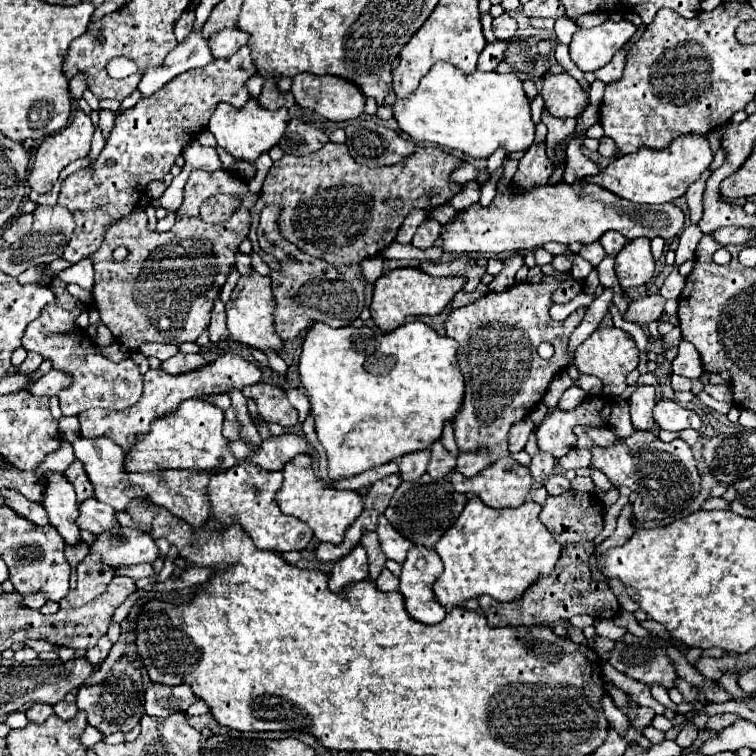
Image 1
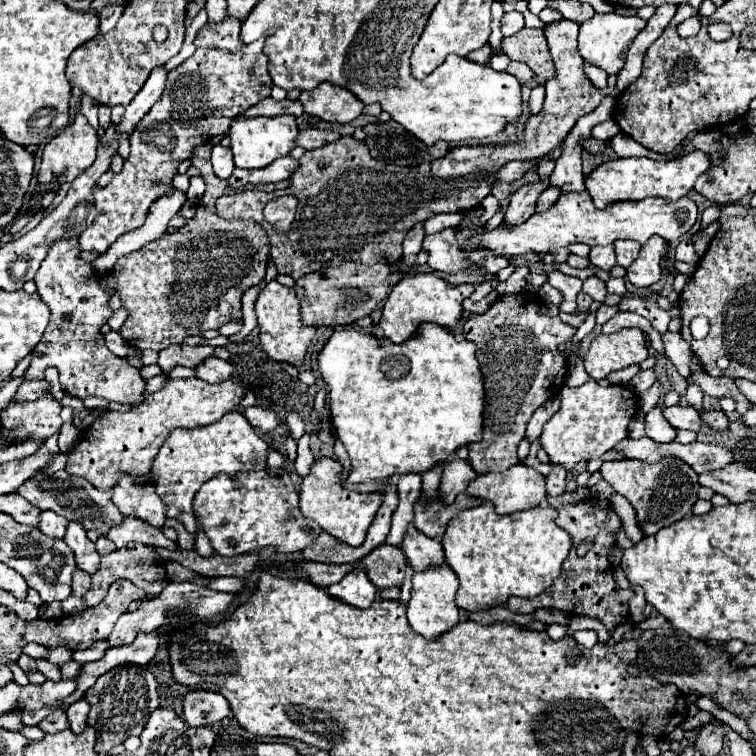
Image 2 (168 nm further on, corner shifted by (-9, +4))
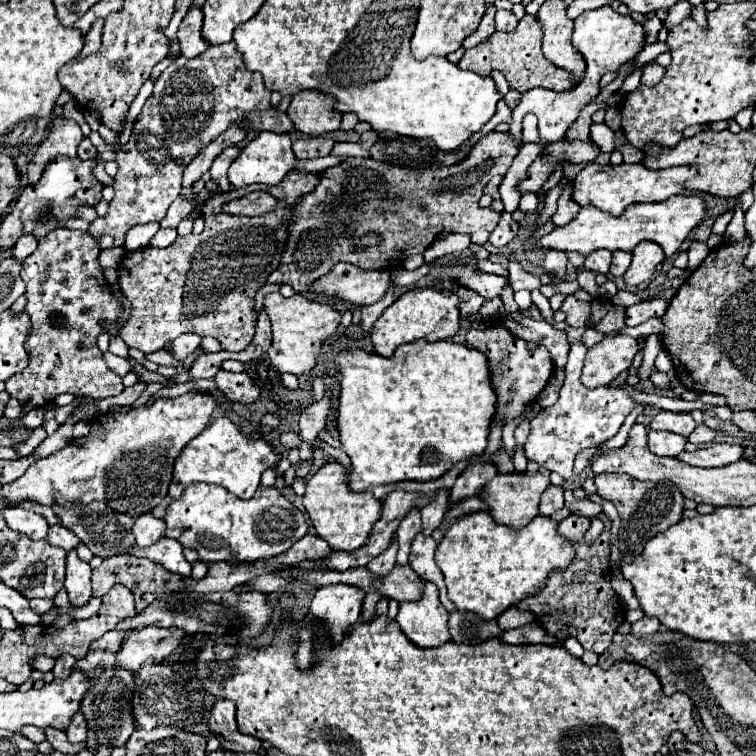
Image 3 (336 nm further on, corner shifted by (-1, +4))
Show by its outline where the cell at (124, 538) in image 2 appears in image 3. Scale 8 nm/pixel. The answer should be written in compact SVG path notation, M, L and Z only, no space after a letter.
M162 537L156 543L152 543L150 547L144 547L144 549L138 547L138 545L132 545L128 551L130 551L130 555L146 557L154 563L160 563L162 567L166 567L168 571L172 571L176 575L190 575L192 565L184 559L182 545L176 543L170 537Z

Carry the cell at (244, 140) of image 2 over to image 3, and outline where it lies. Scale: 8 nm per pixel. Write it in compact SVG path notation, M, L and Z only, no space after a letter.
M260 131L252 141L248 141L240 155L232 161L228 169L228 179L234 187L252 185L252 183L266 183L276 185L282 181L282 177L294 167L294 153L292 153L292 141L288 133L274 133L274 131Z

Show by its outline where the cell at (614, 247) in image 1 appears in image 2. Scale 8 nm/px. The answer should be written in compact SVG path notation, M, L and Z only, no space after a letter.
M616 241L614 247L616 247L618 265L624 269L630 267L630 263L638 257L638 251L640 251L640 245L636 241Z

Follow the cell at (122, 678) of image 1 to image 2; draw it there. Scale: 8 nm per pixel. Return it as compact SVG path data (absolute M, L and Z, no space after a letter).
M138 665L110 669L98 679L98 683L94 683L94 687L90 687L90 691L86 691L84 699L90 703L88 725L96 729L98 753L108 753L114 745L124 743L130 735L140 735L150 713L160 705L154 675L146 667Z

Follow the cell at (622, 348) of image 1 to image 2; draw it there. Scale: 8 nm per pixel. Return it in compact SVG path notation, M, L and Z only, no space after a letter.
M622 329L612 335L598 335L584 357L584 367L586 373L598 381L612 371L642 363L646 357L644 333L640 329Z

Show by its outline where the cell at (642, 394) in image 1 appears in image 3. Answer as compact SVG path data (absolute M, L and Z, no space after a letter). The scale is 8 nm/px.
M648 431L648 449L654 455L662 455L662 457L676 457L678 453L684 451L686 445L686 437L682 435L674 435L670 431Z

